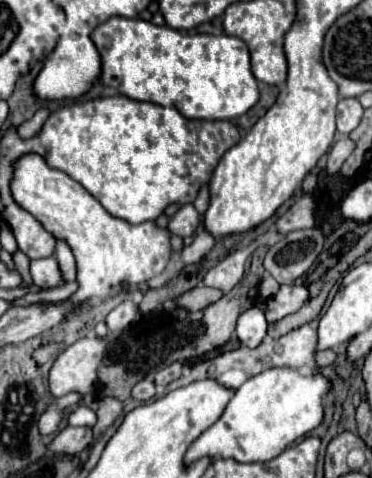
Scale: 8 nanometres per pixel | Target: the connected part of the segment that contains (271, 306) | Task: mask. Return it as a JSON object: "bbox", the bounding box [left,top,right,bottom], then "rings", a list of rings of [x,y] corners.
{"bbox":[265,285,309,323],"rings":[[[281,285],[281,289],[267,299],[265,317],[269,323],[283,319],[285,315],[297,311],[305,299],[309,299],[309,291],[305,285]]]}

